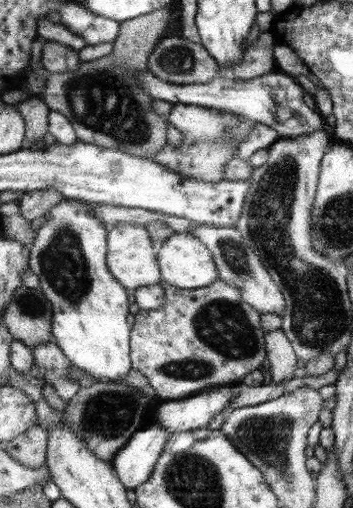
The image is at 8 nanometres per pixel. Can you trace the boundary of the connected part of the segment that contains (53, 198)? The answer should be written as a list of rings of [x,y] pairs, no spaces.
[[[54,188],[34,190],[24,195],[17,201],[19,213],[30,222],[46,216],[53,207],[64,200],[64,196]]]

